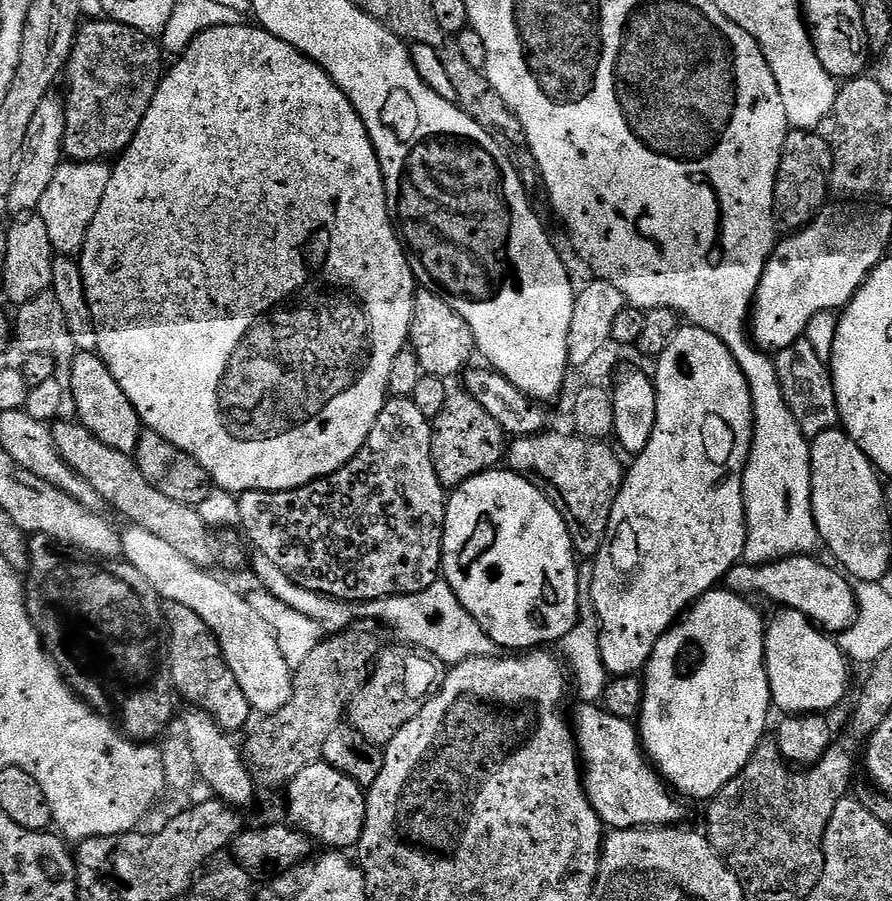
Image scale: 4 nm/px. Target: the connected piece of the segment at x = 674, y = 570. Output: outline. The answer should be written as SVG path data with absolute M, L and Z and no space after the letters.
M695 326L681 327L679 332L670 338L664 353L655 361L654 383L656 385L656 425L654 434L646 450L635 457L636 460L627 469L624 485L616 499L616 505L610 518L608 539L597 556L594 557L596 569L592 572L592 597L590 603L596 610L596 617L600 619L600 649L602 662L606 666L609 677L617 678L635 676L643 673L648 660L652 656L656 643L665 636L669 628L673 627L691 609L700 597L713 591L725 579L732 567L741 563L746 538L748 537L748 523L744 509L744 471L748 465L748 455L752 449L752 427L754 426L754 406L748 379L738 366L734 354L714 334Z

